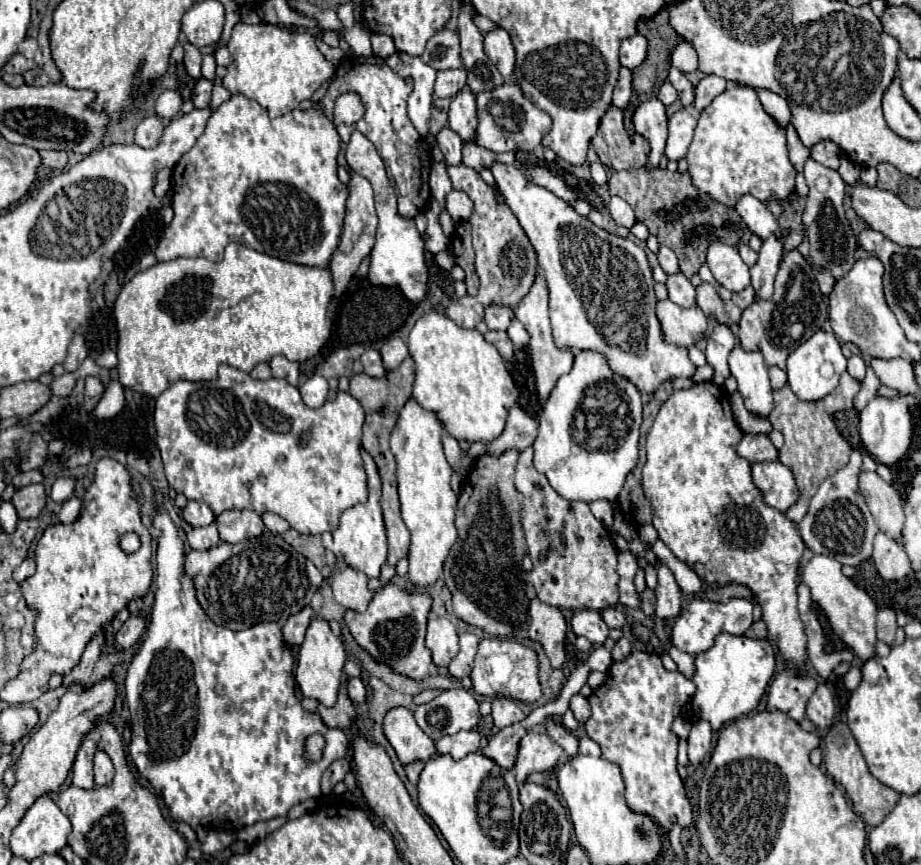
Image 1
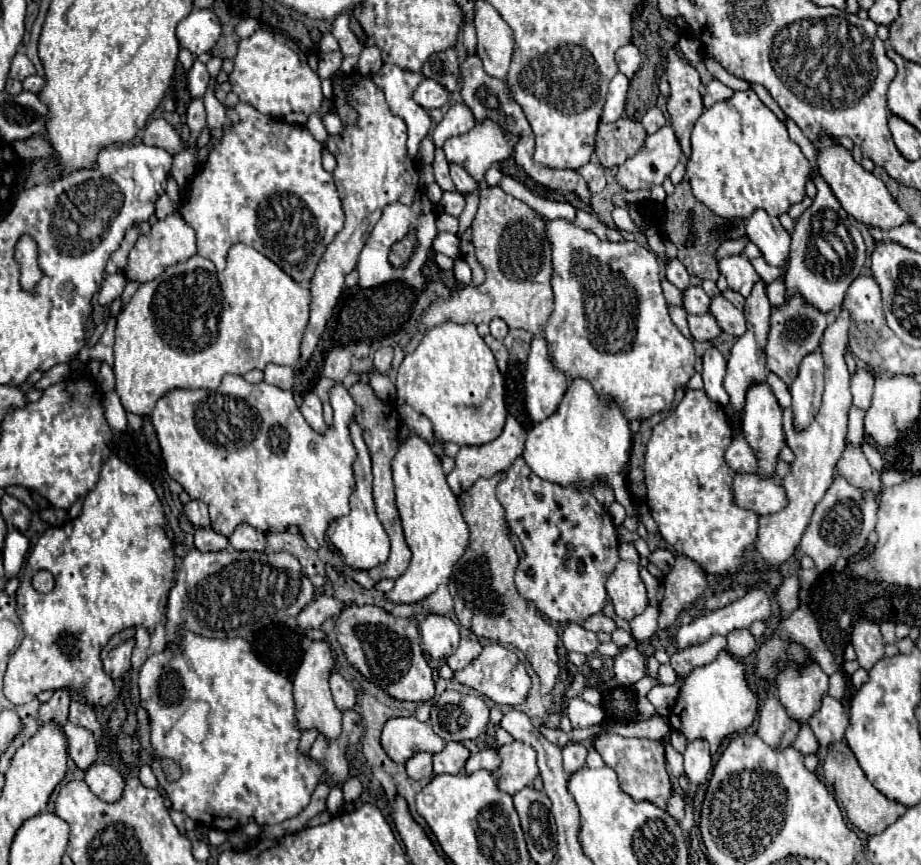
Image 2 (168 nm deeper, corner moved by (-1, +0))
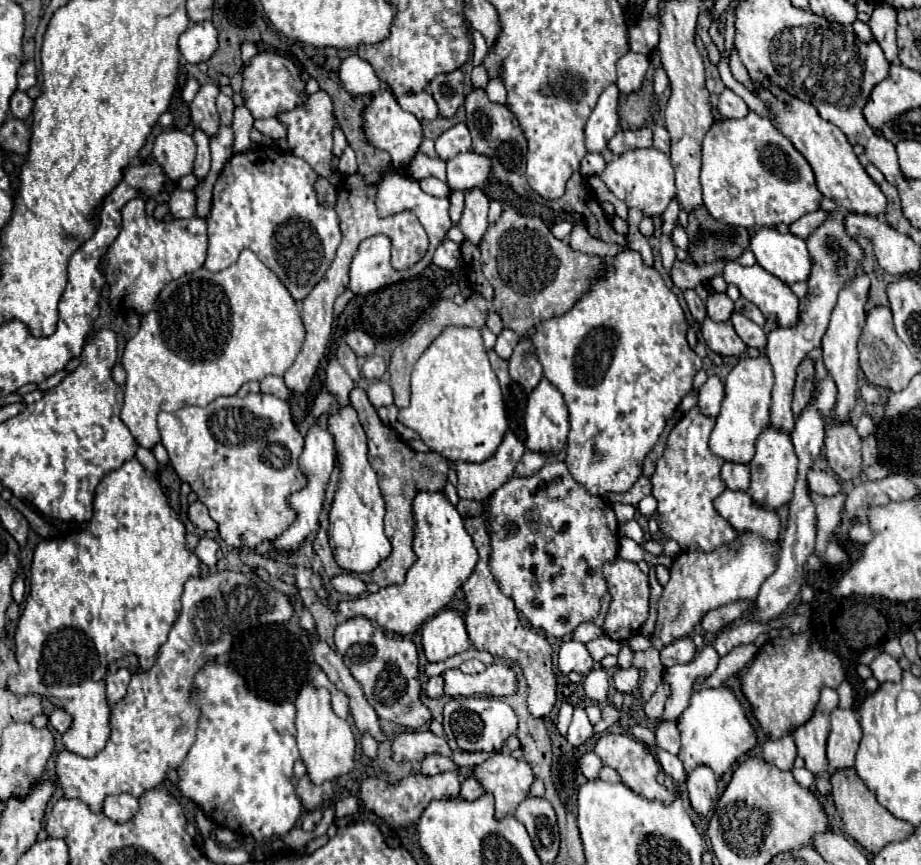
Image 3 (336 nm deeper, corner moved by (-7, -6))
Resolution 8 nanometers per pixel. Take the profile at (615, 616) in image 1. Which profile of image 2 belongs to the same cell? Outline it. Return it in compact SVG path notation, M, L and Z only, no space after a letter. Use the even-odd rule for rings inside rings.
M594 614L594 616L590 616L590 618L584 622L584 626L586 626L588 630L594 630L594 632L608 632L608 634L616 630L614 620L608 618L608 616L604 616L604 614Z

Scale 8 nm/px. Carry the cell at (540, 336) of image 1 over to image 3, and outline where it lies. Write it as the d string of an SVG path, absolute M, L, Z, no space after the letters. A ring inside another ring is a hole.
M540 380L540 384L534 388L534 392L528 396L528 406L524 414L524 428L526 428L526 448L532 452L542 452L546 456L558 456L560 450L566 444L566 436L570 430L568 422L568 408L564 404L564 398L548 380Z

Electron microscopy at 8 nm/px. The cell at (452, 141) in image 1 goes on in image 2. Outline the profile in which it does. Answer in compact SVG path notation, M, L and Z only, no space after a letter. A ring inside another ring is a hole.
M452 162L452 164L450 164L450 176L452 176L452 180L454 180L454 184L456 184L456 190L458 190L460 194L470 194L470 192L474 192L476 180L468 174L468 170L466 170L464 166Z

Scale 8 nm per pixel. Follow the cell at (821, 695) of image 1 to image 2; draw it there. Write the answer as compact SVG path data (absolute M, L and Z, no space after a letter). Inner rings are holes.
M826 694L822 698L820 708L808 720L810 728L814 730L820 744L834 744L844 740L844 732L848 726L848 714L840 700Z

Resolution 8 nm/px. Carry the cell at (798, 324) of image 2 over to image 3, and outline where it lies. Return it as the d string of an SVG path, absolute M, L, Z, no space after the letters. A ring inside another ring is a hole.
M806 358L800 368L798 368L798 378L796 378L796 386L794 386L794 402L792 402L792 410L794 410L794 418L798 418L804 408L808 406L810 398L812 398L812 374L814 374L814 360Z

